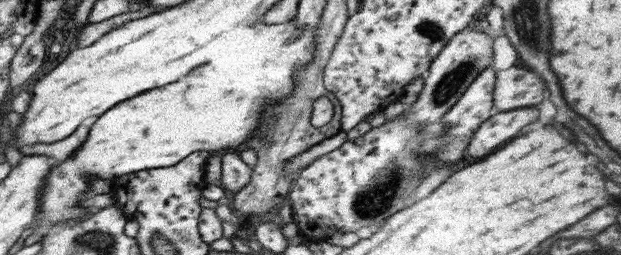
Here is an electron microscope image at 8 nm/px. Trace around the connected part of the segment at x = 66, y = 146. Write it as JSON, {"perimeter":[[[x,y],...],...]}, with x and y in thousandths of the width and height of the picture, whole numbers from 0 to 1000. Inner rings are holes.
{"perimeter":[[[127,490],[121,522],[114,522],[111,537],[89,553],[89,561],[53,561],[53,569],[37,569],[29,588],[35,608],[76,608],[89,627],[101,635],[113,620],[122,584],[137,557],[143,529],[145,506]]]}

